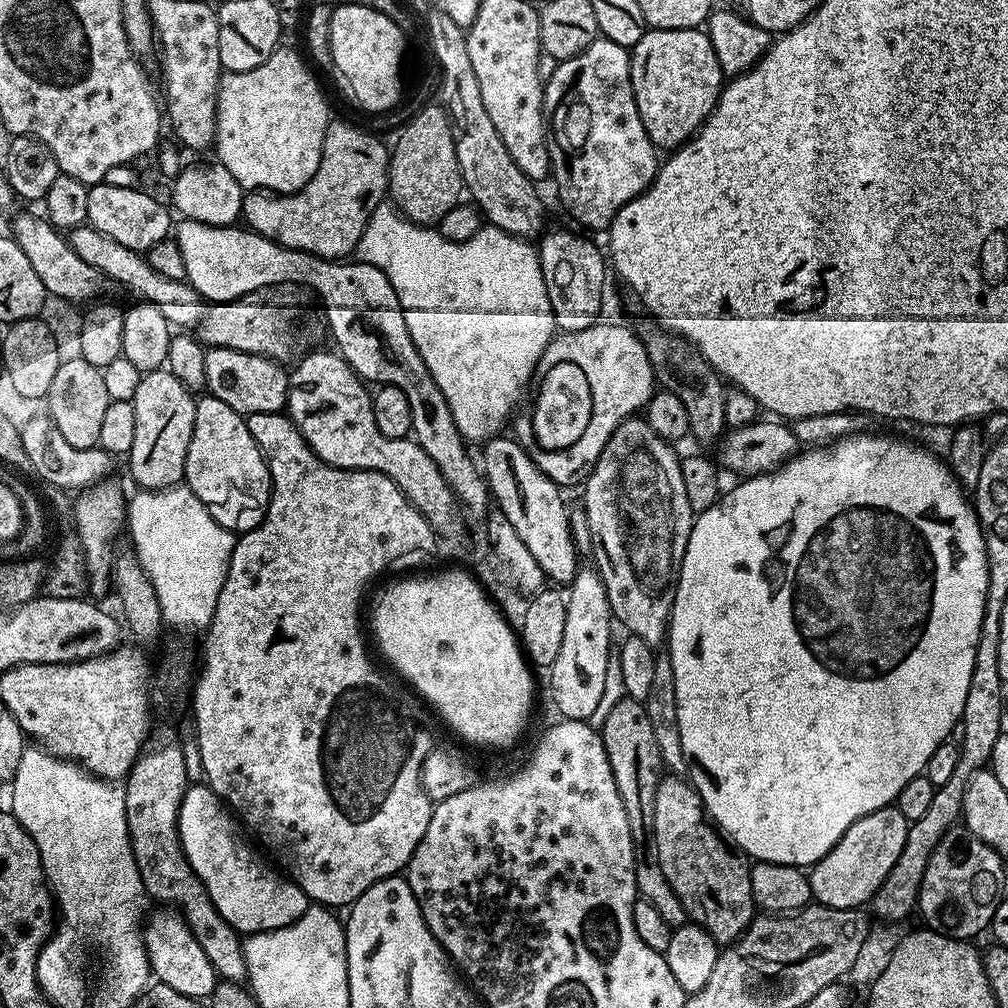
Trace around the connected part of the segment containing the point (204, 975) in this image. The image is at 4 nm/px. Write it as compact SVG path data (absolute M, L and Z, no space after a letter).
M176 910L164 911L168 912L156 912L153 916L151 913L142 928L152 976L159 983L170 986L170 990L178 990L178 994L186 994L191 1000L203 1001L211 997L216 988L217 972L181 913Z

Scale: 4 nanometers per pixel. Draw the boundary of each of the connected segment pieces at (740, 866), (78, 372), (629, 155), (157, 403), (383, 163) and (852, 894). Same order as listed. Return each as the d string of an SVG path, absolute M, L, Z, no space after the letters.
M665 775L654 790L654 826L662 874L688 911L691 923L715 938L717 945L733 944L754 919L749 857L740 851L704 810L702 798L687 779Z
M78 354L73 355L73 360L61 359L58 371L54 373L54 382L50 382L46 412L51 416L54 426L58 426L66 442L70 442L70 446L94 448L99 445L98 433L102 431L102 418L106 414L108 402L101 369L90 366L90 362L86 362Z
M597 38L582 54L561 60L553 68L556 69L549 76L547 73L544 86L548 157L552 163L550 176L556 179L561 202L582 227L607 230L616 219L616 211L649 188L656 179L658 167L658 149L642 126L634 98L629 49L618 46L618 42Z
M167 370L145 372L132 399L134 446L126 453L128 468L141 489L164 489L179 485L184 478L186 450L194 430L197 397Z
M329 119L326 138L322 142L322 158L318 170L296 192L287 194L248 194L243 197L242 220L251 231L270 238L284 248L309 252L322 260L339 260L357 251L366 222L372 211L385 199L388 190L389 145L383 144L372 132L363 132L344 120Z
M895 806L879 808L854 821L850 830L808 872L815 903L826 908L860 908L872 900L876 891L894 869L906 843L910 822Z

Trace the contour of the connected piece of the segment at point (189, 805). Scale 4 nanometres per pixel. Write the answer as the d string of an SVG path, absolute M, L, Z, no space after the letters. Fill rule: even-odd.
M196 782L187 788L177 820L181 846L218 914L241 934L269 932L293 924L310 907L308 895L287 875L267 868L236 824L237 817L207 783Z

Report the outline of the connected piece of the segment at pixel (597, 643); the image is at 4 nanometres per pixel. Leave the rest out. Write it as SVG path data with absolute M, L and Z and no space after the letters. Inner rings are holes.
M581 567L567 587L566 627L562 634L562 647L550 669L552 675L552 700L559 715L565 720L587 722L605 688L606 666L614 654L612 628L614 617L606 594L606 586L595 567Z

